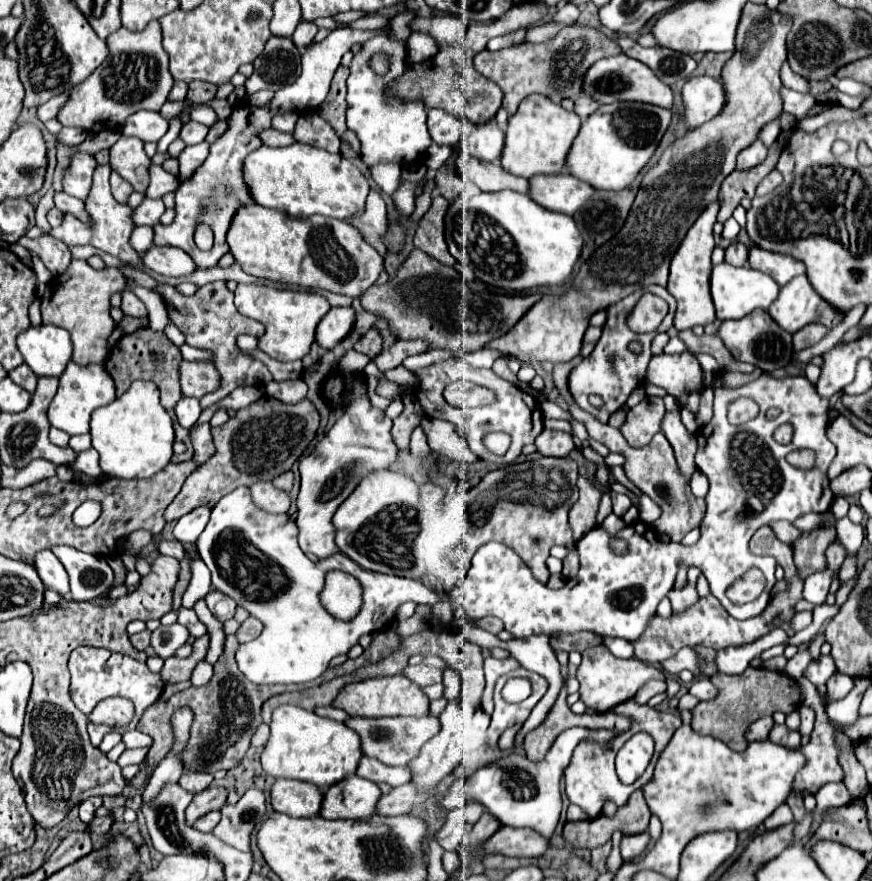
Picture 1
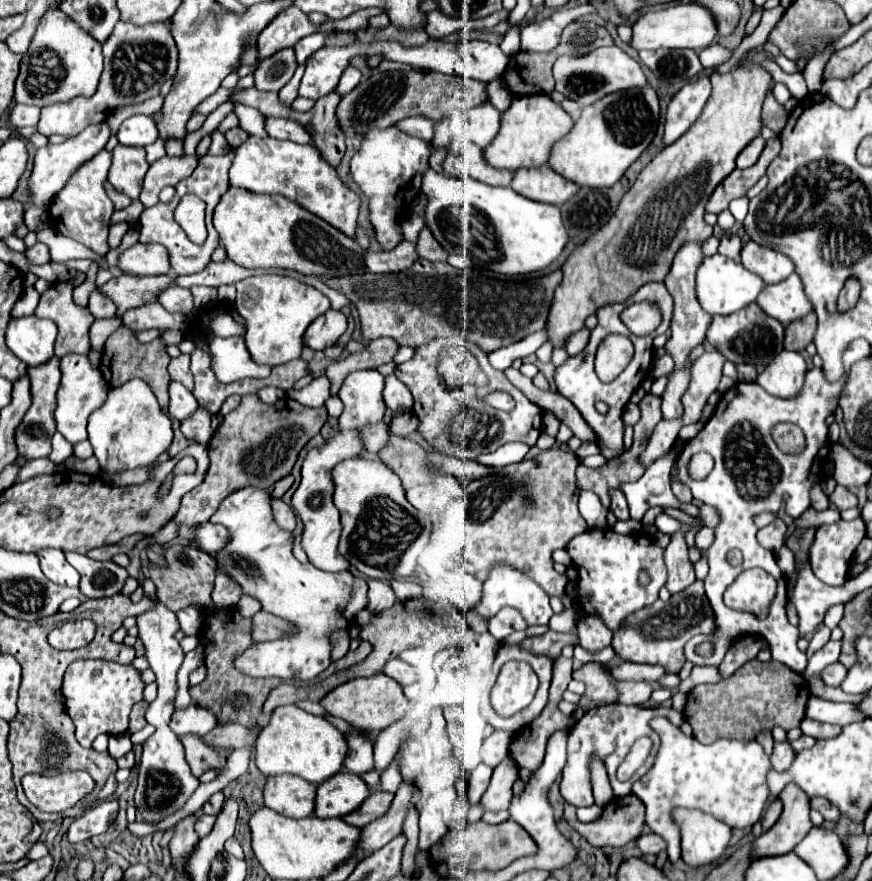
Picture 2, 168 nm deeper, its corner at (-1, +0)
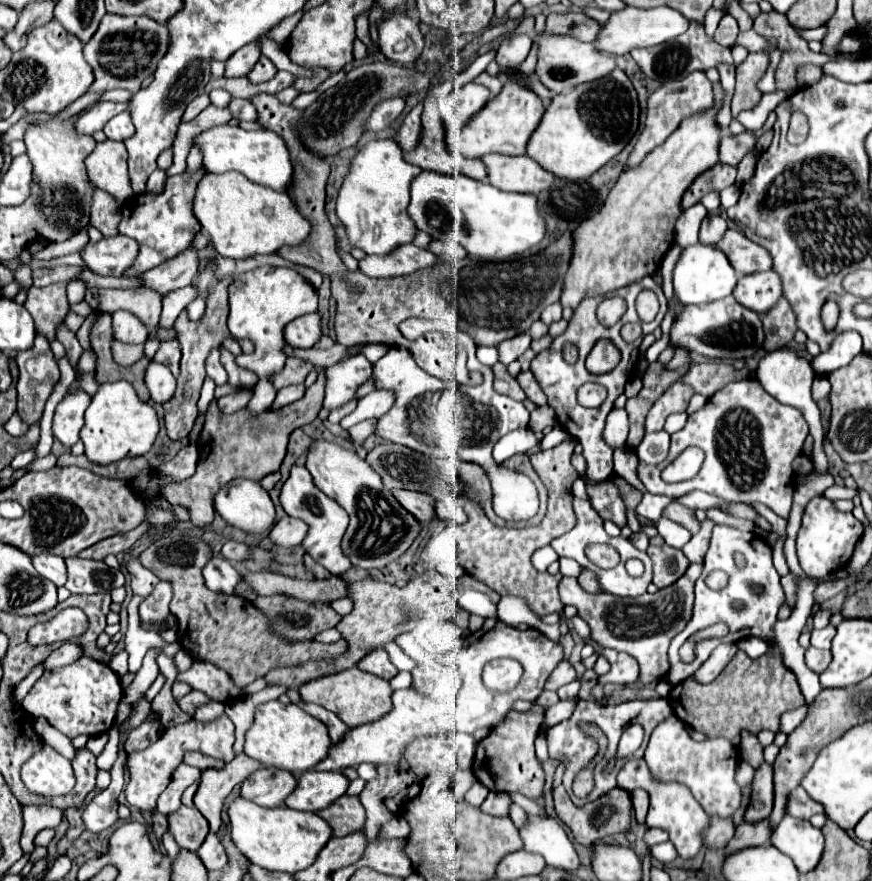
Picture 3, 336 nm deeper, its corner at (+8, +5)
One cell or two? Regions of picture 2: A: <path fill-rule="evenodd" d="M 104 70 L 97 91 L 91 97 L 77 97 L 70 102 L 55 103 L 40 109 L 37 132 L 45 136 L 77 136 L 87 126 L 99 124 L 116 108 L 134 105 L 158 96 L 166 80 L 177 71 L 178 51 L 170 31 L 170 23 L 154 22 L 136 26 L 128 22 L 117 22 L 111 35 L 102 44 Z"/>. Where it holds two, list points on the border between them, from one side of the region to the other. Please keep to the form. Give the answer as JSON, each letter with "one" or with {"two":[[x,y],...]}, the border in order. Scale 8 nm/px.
{"A":"one"}

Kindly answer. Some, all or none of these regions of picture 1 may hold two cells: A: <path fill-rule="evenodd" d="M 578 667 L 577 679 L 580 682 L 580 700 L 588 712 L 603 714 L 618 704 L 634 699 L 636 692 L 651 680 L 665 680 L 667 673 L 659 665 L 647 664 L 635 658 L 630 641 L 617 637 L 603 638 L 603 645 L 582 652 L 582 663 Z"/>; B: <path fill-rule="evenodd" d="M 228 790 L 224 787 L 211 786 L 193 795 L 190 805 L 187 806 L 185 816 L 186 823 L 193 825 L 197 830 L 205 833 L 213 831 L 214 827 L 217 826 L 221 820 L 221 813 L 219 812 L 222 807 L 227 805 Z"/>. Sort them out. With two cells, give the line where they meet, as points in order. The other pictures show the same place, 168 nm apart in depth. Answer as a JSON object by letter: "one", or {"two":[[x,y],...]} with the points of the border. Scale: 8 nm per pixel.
{"A":{"two":[[603,645],[617,657],[634,657]]},"B":{"two":[[218,811],[207,811],[192,824]]}}

